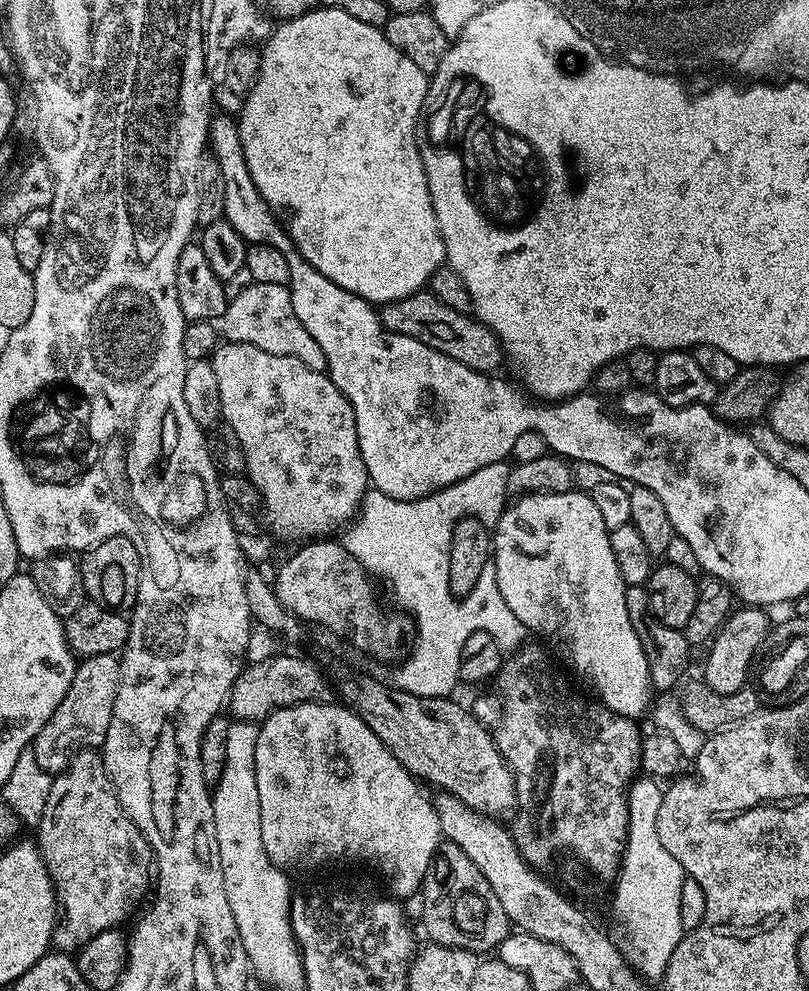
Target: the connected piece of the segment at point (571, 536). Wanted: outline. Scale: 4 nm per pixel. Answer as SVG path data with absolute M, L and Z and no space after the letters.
M571 490L564 493L538 492L535 495L521 495L515 502L509 503L500 515L500 520L491 533L491 563L496 563L496 575L494 581L502 598L506 598L506 606L514 610L514 618L523 624L529 633L537 632L540 636L545 636L552 644L557 644L562 651L568 655L570 663L576 667L576 672L580 676L585 676L592 683L592 688L597 692L599 703L611 712L616 712L619 716L631 716L640 718L640 715L647 713L650 708L650 677L648 675L648 659L642 650L642 642L638 642L638 634L634 634L634 626L630 626L630 616L626 614L626 585L622 574L618 574L618 564L614 562L614 552L610 550L610 538L608 537L608 527L606 522L602 522L602 514L598 511L598 506L594 506L591 495L587 491Z

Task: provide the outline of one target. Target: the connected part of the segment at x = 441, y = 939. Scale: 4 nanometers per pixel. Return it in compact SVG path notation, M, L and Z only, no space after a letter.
M444 842L436 849L419 894L423 903L422 927L433 944L488 954L491 948L499 949L509 934L510 921L506 910L502 910L502 902L498 902L498 894L490 890L490 882L482 878L482 870L458 846Z

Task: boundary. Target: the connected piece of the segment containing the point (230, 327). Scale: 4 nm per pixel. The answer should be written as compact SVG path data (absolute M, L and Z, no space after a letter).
M248 282L237 296L229 299L226 310L218 317L218 332L220 336L224 335L225 341L258 346L258 350L266 350L266 354L293 356L319 372L328 367L318 342L306 334L306 326L302 326L294 314L292 295L287 284Z

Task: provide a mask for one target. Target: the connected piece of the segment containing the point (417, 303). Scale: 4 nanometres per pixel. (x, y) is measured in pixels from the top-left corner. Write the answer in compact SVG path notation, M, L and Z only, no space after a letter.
M427 290L415 292L406 298L391 300L379 309L378 315L385 332L414 338L422 342L422 346L430 346L462 362L462 366L470 366L475 372L495 373L495 368L500 364L500 356L502 360L500 341L485 324L480 323L475 315L468 312L450 310L450 306L438 302L438 298L434 298Z

